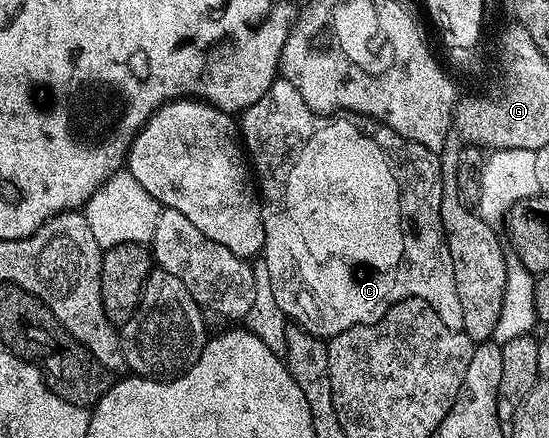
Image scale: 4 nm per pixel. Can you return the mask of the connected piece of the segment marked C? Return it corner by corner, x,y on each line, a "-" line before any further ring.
279,77
252,104
240,114
240,134
244,139
244,149
252,163
257,185
260,187
262,203
262,223
264,224
264,259
268,266
272,282
273,295
280,304
285,319
299,326
316,338
329,340
340,332
353,326
363,326
369,322
378,322
397,302
405,298
424,300
448,324
448,328
462,330
464,312
460,309
460,295
456,292
456,276
452,272
452,252
448,252
448,244
444,236
444,228
440,220
440,200
442,199
442,163
439,155
433,150
424,148
412,140
397,134
376,118
368,118
365,114
318,114
308,104
304,104
304,96
300,96
297,88
287,78

